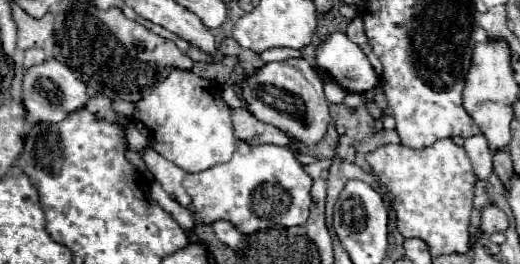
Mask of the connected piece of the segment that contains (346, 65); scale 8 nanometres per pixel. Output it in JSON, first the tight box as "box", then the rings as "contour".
{"box":[317,33,379,93],"contour":[[[333,33],[319,49],[317,49],[317,67],[331,73],[331,77],[351,93],[365,93],[379,83],[377,73],[373,71],[365,53],[355,45],[345,33]]]}

